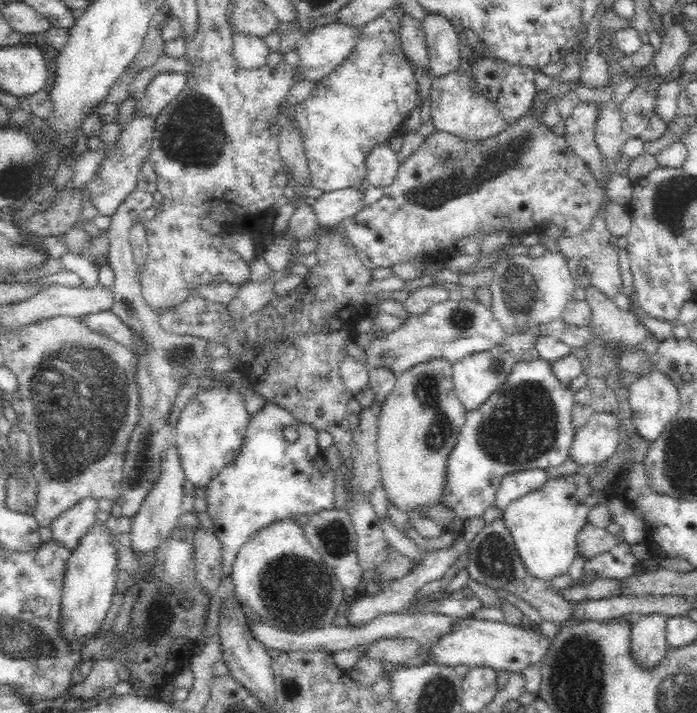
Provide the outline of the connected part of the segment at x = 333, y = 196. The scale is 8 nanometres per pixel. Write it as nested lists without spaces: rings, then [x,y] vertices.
[[[344,188],[334,192],[325,192],[316,202],[311,204],[312,212],[318,226],[333,230],[345,218],[354,216],[355,212],[364,208],[361,204],[361,194],[353,188]]]

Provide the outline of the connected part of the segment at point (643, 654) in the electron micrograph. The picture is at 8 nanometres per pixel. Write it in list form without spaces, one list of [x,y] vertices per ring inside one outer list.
[[[662,614],[641,615],[629,626],[629,653],[643,671],[653,671],[666,657],[666,619]]]

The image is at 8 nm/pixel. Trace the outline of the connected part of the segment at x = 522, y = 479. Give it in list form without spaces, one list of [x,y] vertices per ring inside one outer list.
[[[544,469],[514,472],[502,478],[500,488],[495,496],[495,506],[504,510],[514,499],[522,498],[530,492],[540,490],[550,482],[550,476]]]

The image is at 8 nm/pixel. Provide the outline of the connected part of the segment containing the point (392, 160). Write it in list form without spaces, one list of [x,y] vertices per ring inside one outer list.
[[[382,144],[366,158],[367,177],[373,188],[385,189],[394,184],[400,168],[400,159],[390,145]]]

